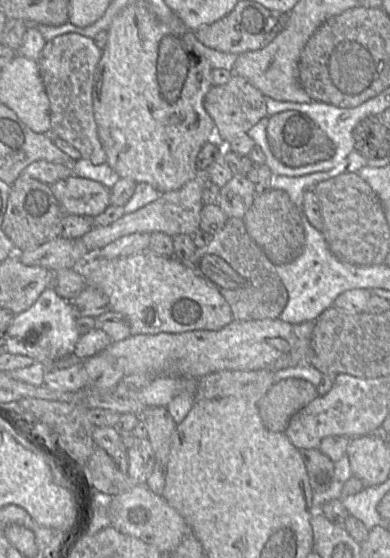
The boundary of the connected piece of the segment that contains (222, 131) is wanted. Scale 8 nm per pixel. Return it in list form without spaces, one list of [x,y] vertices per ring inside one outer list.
[[[233,75],[224,85],[213,85],[204,96],[203,105],[215,122],[215,138],[221,143],[229,143],[247,133],[258,121],[268,116],[264,95],[239,75]]]

